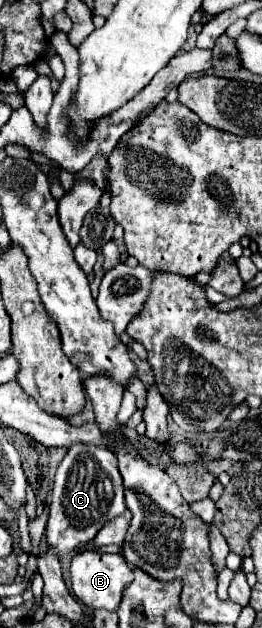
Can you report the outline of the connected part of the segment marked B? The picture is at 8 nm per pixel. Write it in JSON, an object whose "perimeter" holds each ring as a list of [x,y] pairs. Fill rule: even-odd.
{"perimeter":[[[82,551],[72,557],[70,565],[70,581],[72,581],[72,591],[74,595],[90,609],[108,609],[116,611],[120,601],[122,601],[122,591],[128,583],[132,583],[134,573],[124,563],[122,555],[108,555],[108,553],[98,553],[98,551]]]}

